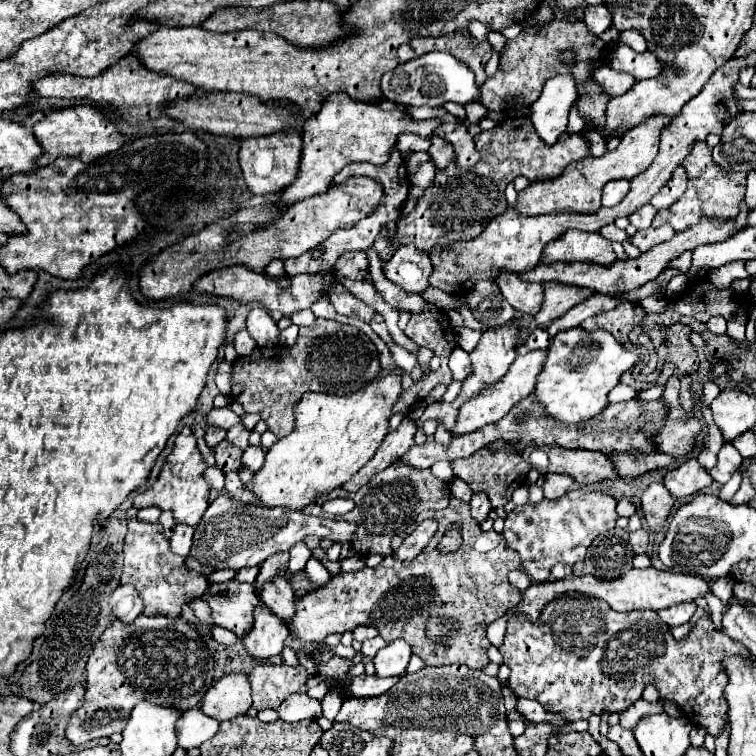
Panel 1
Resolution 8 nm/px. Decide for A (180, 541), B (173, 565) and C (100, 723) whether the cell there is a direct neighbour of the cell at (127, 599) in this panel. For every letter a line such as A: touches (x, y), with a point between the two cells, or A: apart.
A: apart
B: touches (137, 593)
C: touches (130, 621)

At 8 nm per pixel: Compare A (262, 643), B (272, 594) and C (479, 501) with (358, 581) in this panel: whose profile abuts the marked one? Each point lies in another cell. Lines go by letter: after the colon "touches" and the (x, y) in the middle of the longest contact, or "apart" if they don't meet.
A: touches (288, 630)
B: touches (294, 612)
C: touches (471, 514)

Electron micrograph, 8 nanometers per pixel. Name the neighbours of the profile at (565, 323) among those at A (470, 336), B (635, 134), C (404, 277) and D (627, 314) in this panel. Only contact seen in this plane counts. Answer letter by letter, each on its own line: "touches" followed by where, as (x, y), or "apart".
A: apart
B: apart
C: apart
D: touches (599, 312)

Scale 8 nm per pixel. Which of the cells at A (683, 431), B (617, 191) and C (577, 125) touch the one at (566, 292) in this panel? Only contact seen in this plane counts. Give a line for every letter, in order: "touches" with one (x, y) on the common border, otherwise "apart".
A: apart
B: apart
C: apart

